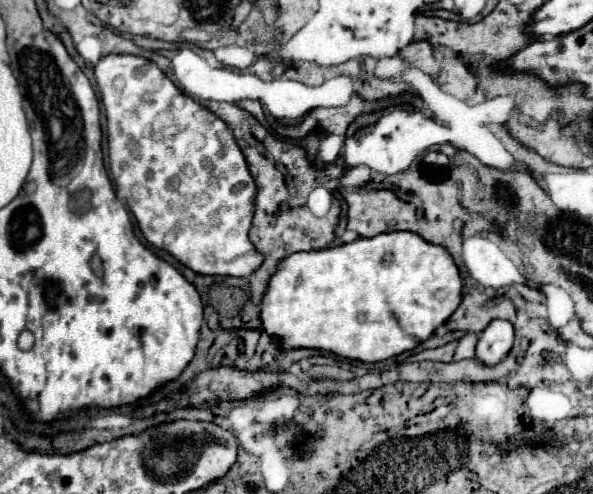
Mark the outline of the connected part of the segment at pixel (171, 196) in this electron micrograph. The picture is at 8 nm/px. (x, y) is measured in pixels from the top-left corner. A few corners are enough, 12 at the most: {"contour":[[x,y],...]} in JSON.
{"contour":[[156,63],[94,67],[116,193],[152,247],[248,277],[256,181]]}

